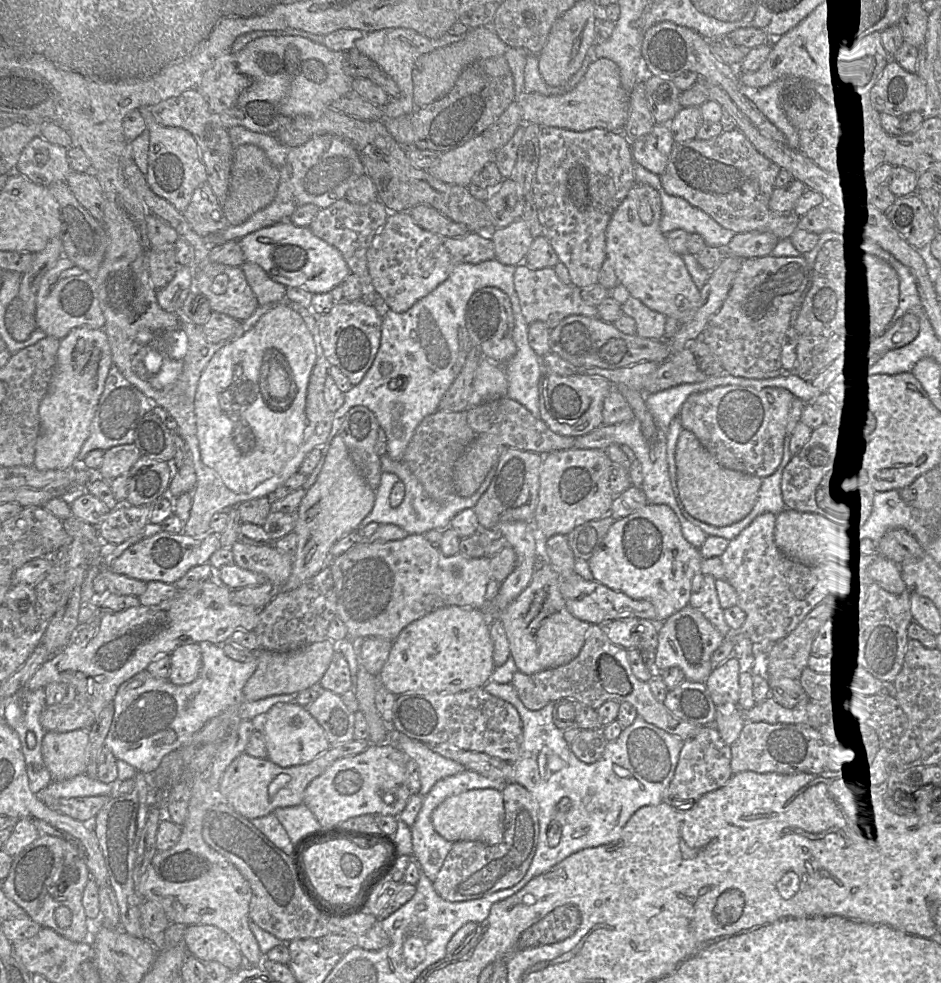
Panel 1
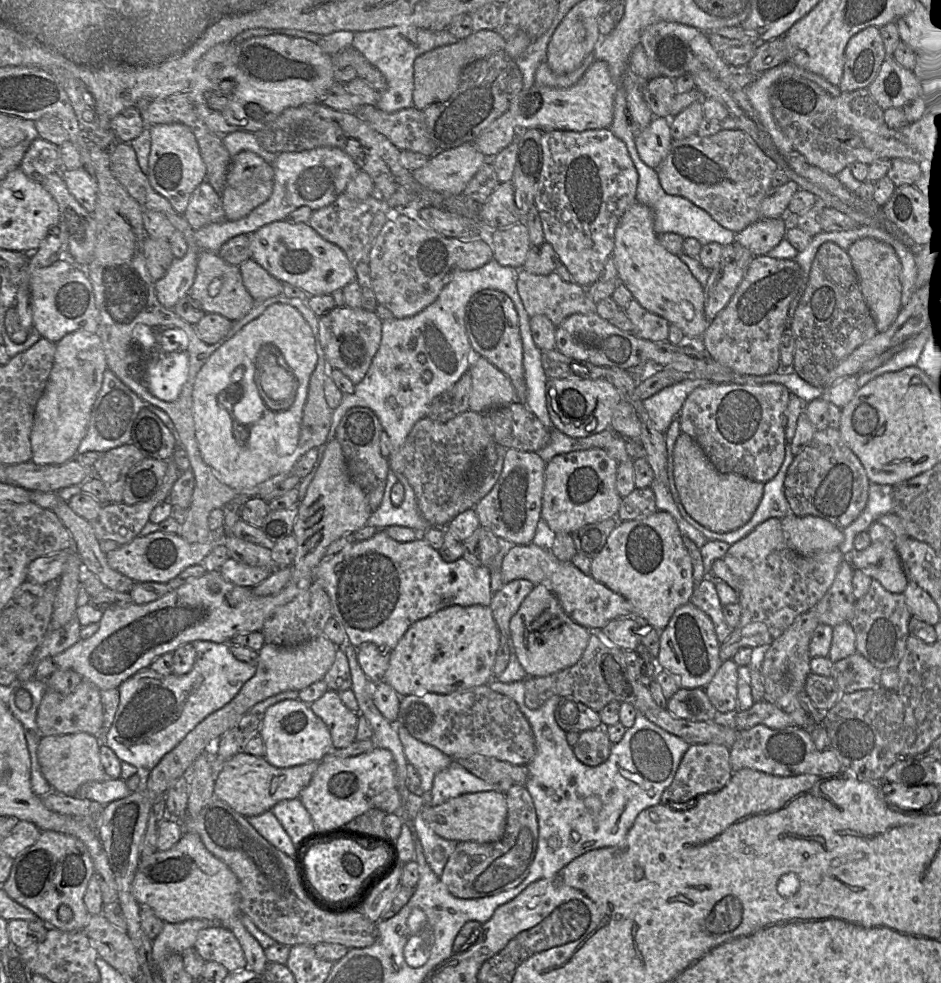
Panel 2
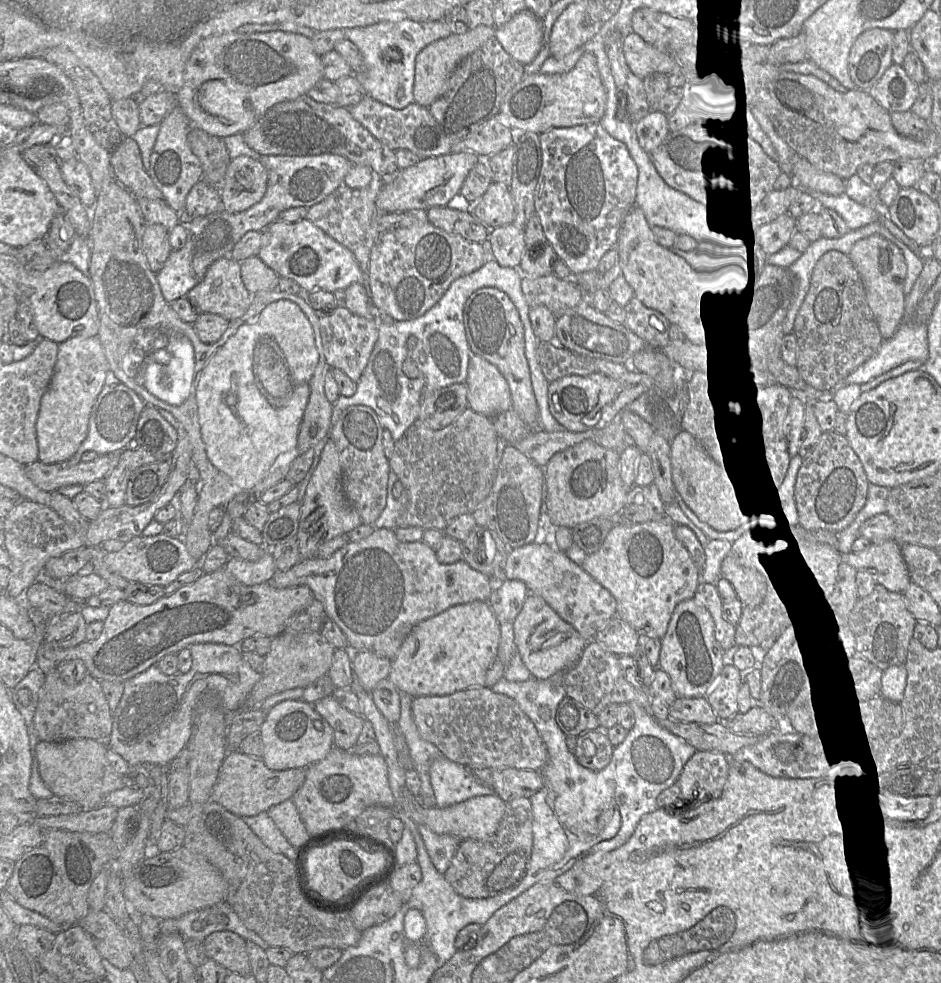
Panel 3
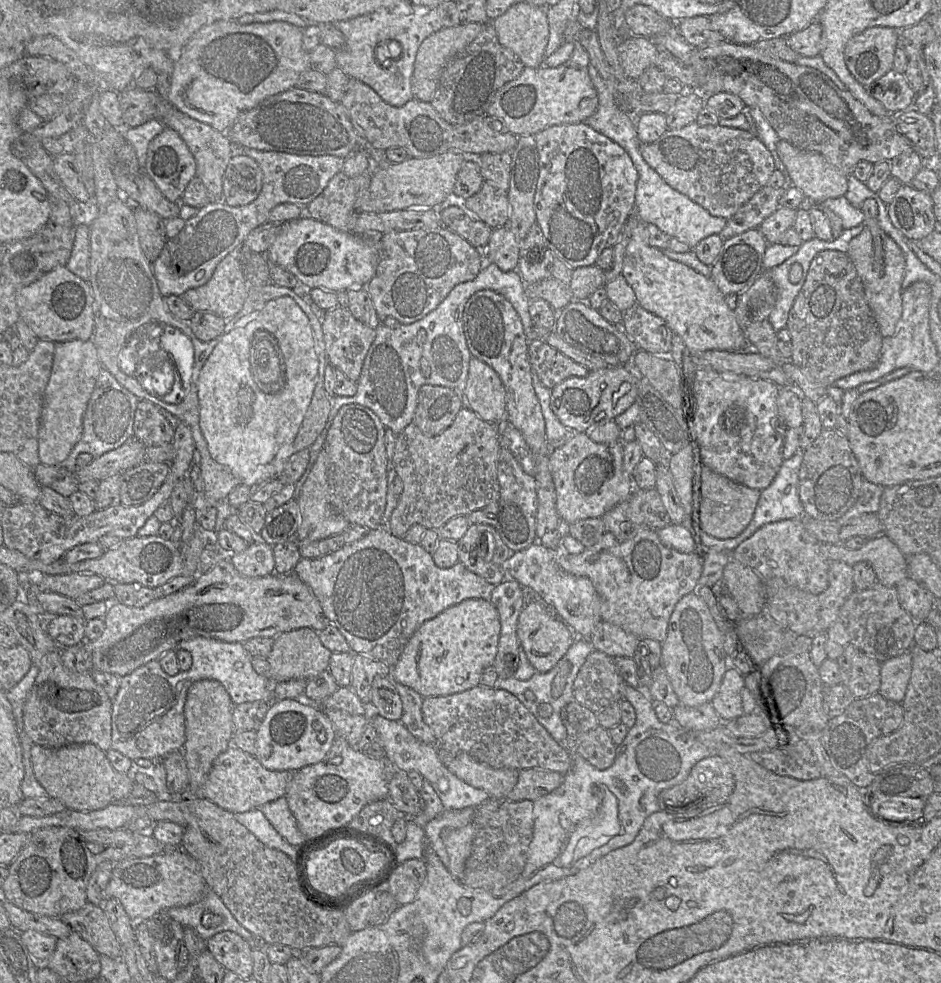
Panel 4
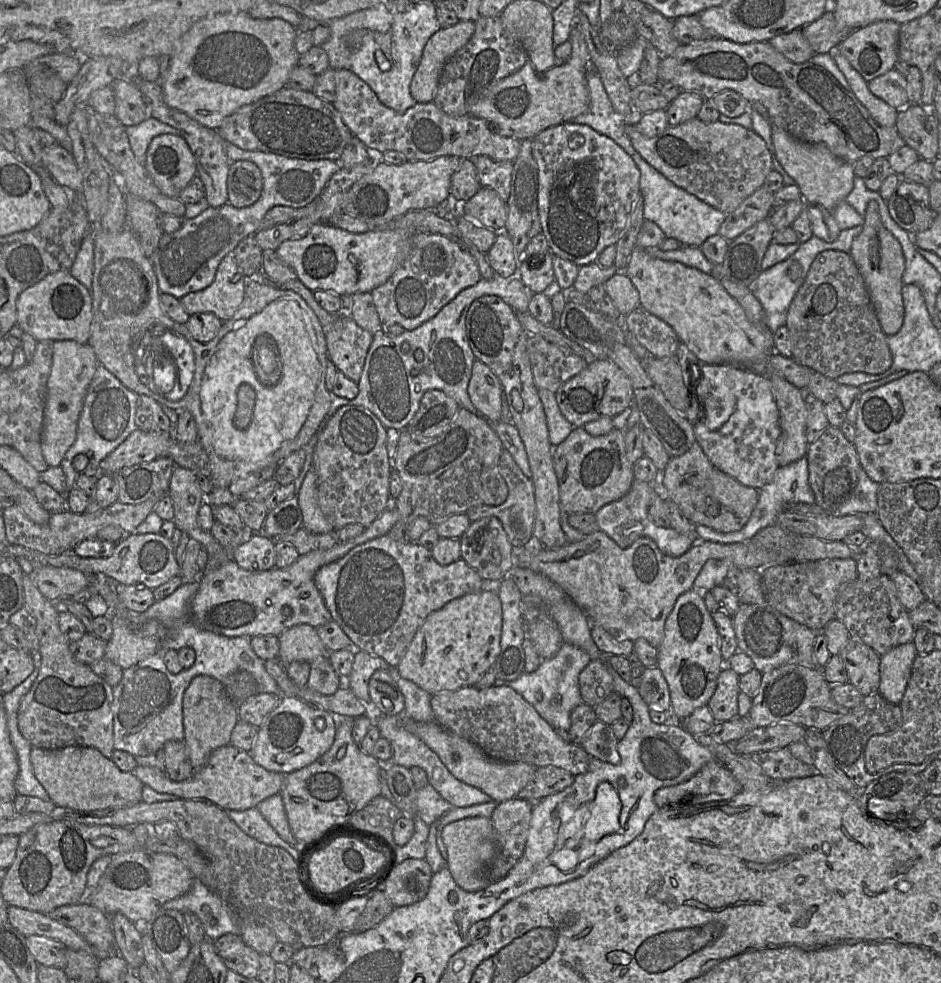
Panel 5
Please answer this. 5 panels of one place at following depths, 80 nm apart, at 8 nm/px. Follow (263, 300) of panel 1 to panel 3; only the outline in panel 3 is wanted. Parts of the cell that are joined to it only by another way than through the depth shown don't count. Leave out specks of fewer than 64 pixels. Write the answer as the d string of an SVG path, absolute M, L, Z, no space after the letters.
M257 255L240 262L240 273L243 284L252 295L260 291L278 289L280 277Z

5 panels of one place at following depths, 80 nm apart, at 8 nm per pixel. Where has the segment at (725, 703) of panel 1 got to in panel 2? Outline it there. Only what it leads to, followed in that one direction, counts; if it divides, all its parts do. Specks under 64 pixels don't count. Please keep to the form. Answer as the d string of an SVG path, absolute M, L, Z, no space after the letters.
M731 659L721 666L705 687L706 694L718 716L730 716L737 711L737 682L749 672L749 667L738 667Z

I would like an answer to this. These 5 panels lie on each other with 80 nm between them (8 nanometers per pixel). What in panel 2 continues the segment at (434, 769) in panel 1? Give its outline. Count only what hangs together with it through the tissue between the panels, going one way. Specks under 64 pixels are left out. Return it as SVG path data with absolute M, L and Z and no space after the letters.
M401 724L395 725L408 763L417 770L423 791L430 793L436 774L446 769L454 760L438 748L411 736Z

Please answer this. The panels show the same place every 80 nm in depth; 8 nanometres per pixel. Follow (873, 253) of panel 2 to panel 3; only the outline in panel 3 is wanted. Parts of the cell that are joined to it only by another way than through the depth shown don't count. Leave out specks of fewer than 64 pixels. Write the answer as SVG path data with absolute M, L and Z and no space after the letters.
M874 234L855 242L848 256L862 279L867 302L883 339L891 339L905 320L903 285L907 268L903 252L884 237Z

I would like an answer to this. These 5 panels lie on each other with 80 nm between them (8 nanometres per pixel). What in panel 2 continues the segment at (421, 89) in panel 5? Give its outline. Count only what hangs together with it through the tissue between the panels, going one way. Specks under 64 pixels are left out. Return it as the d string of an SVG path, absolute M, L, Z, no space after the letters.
M482 29L473 31L469 36L456 43L434 48L414 61L413 105L418 110L443 102L457 89L463 69L472 62L484 58L496 51L504 50L506 40L495 30Z

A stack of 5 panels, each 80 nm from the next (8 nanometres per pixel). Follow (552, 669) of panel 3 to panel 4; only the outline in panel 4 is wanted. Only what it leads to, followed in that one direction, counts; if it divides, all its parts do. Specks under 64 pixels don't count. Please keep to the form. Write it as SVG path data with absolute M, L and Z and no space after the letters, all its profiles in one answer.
M527 602L522 609L518 618L517 636L527 659L539 673L551 670L577 638L564 621L537 602Z

